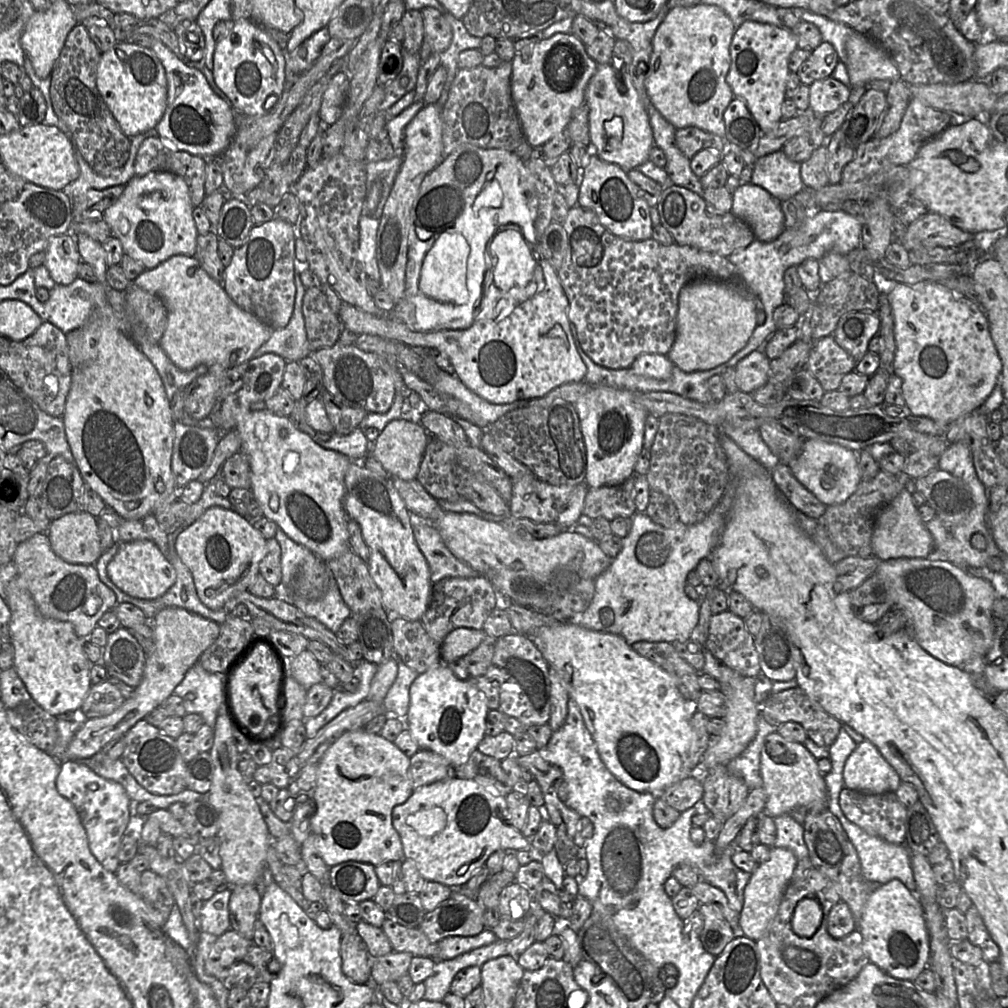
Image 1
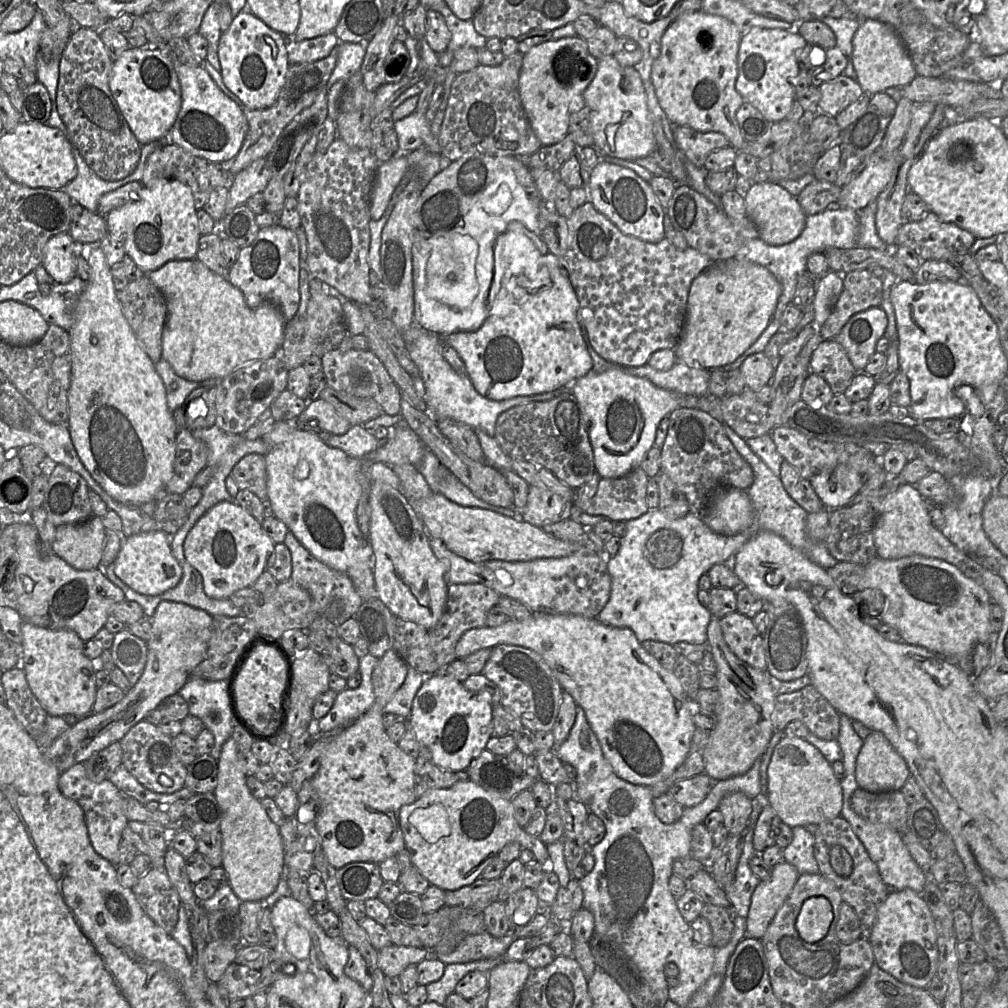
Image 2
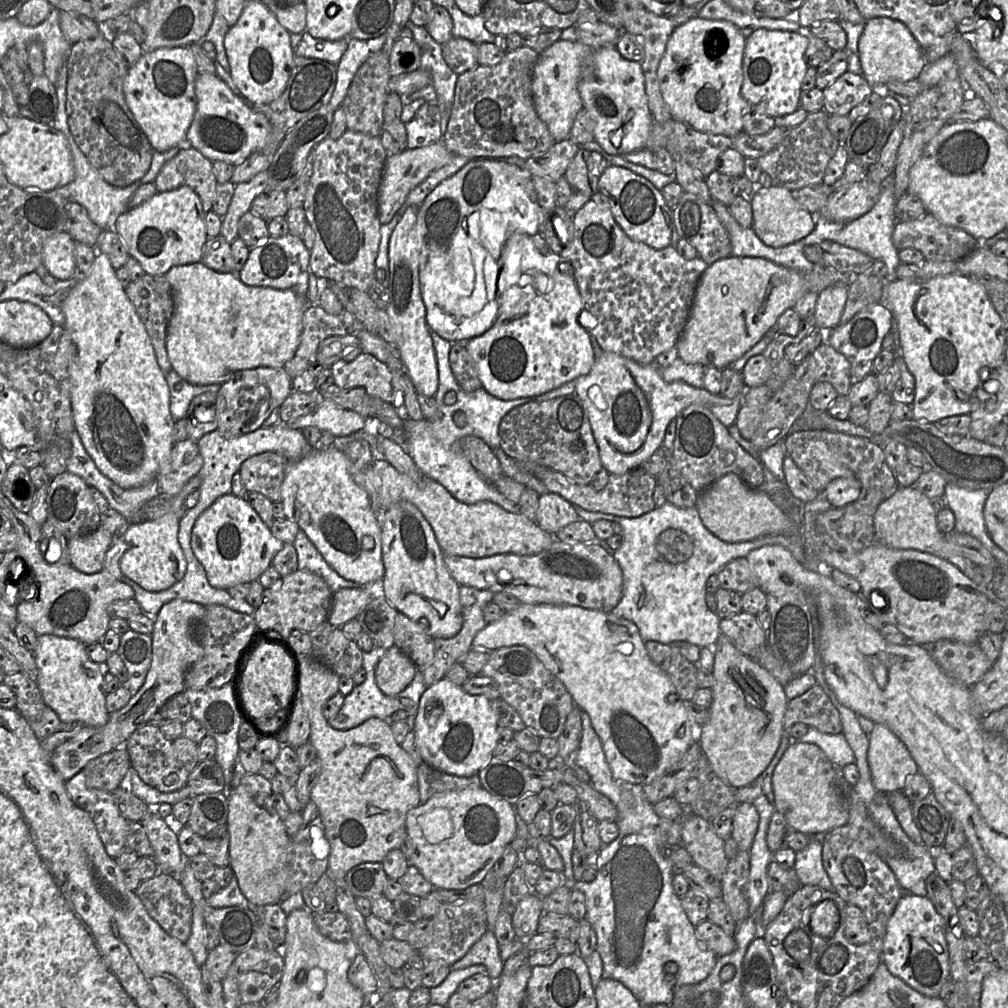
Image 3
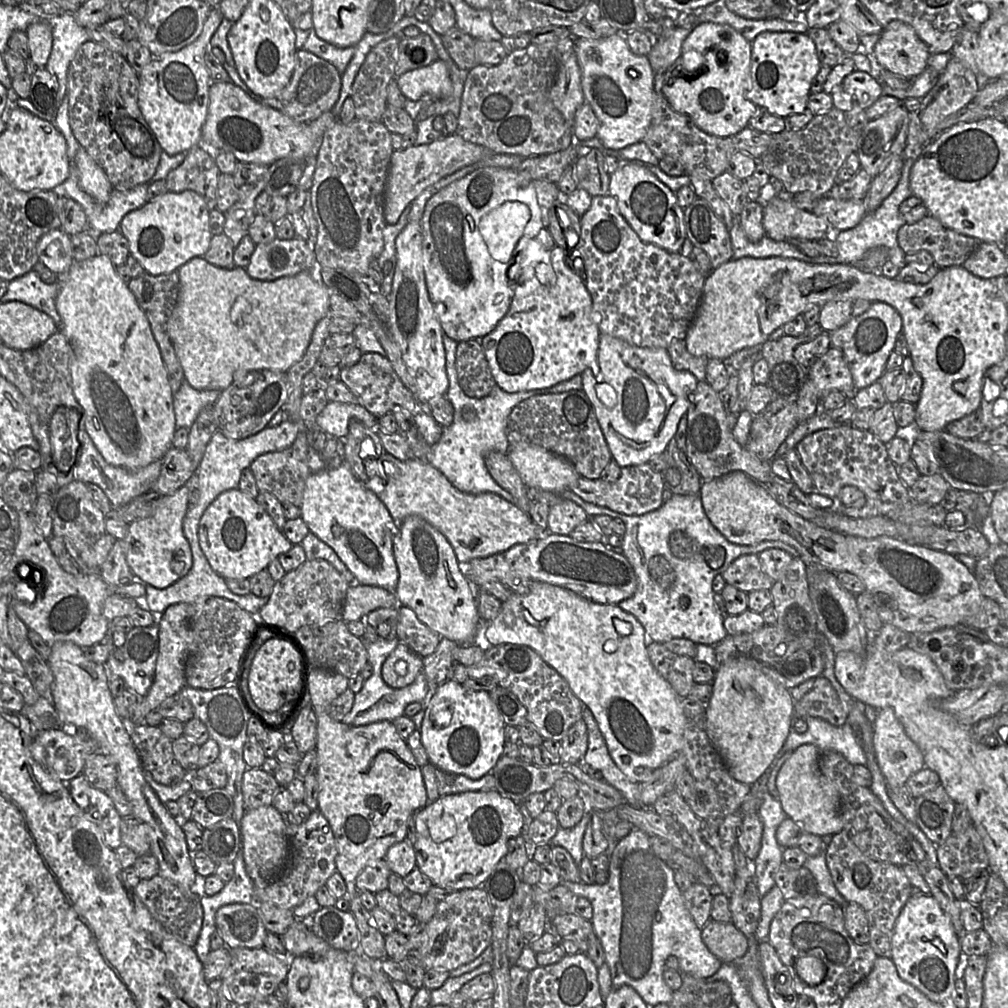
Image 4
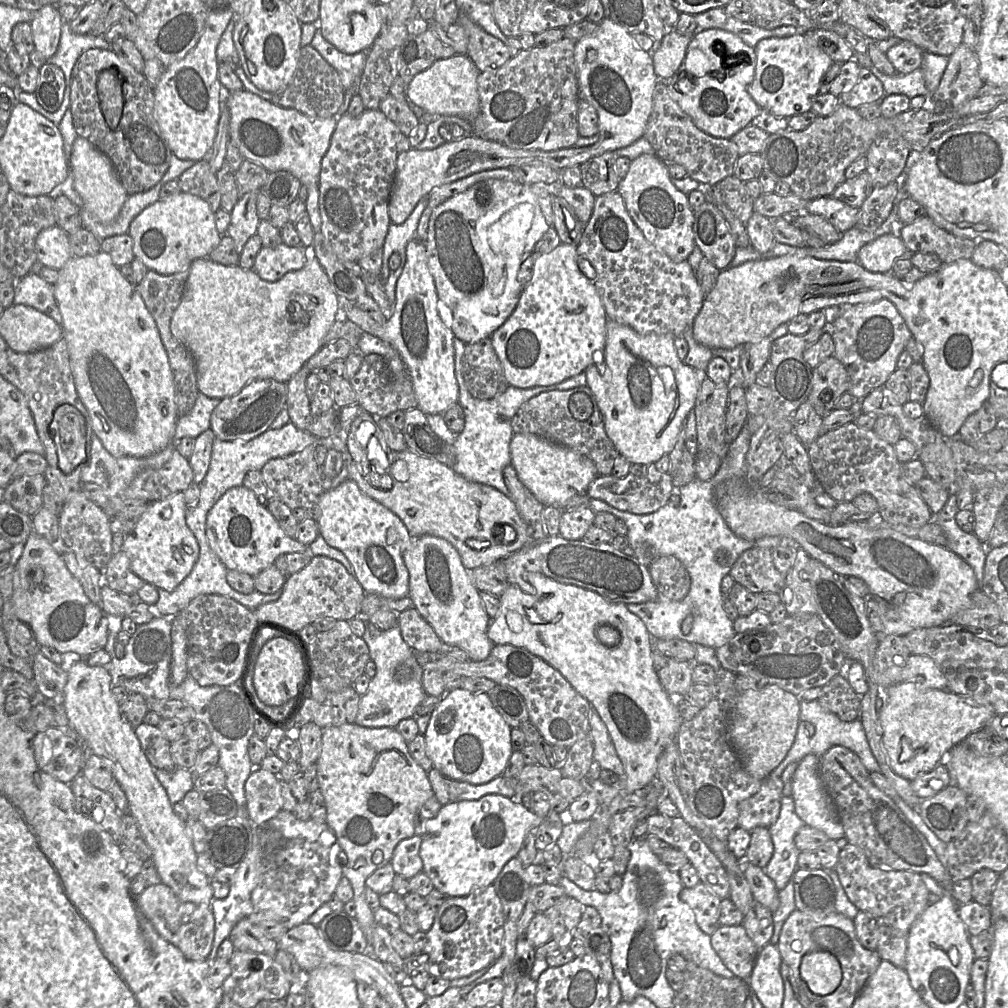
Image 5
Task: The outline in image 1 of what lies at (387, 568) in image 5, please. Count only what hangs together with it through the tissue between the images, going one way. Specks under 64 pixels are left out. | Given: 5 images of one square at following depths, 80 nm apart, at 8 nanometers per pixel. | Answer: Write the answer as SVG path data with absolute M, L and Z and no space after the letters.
M267 409L250 411L235 429L241 438L240 452L250 466L250 490L264 516L273 520L292 540L304 545L320 559L330 560L348 546L348 516L343 506L345 474L353 462L346 455L327 450L314 439L298 430L288 417L278 416Z

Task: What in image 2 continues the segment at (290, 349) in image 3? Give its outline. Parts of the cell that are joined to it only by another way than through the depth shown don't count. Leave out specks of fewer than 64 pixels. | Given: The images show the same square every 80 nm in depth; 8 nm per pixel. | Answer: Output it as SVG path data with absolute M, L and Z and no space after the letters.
M173 260L145 273L165 297L168 317L162 359L189 381L224 379L233 371L280 354L286 322L270 303L249 307L243 293L200 260Z

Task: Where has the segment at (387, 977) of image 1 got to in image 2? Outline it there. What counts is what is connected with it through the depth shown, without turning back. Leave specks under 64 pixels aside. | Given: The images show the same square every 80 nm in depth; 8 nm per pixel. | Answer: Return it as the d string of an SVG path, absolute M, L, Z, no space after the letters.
M390 944L378 951L378 967L385 976L399 976L410 964L418 964L431 956L424 947L407 947Z

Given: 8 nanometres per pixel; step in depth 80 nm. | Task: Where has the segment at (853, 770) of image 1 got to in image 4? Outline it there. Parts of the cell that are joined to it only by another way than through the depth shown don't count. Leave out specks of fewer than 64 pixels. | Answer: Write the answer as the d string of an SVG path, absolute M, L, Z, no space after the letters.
M886 707L879 711L874 724L873 745L878 766L889 788L905 785L912 775L926 768L922 752L907 736L892 708Z

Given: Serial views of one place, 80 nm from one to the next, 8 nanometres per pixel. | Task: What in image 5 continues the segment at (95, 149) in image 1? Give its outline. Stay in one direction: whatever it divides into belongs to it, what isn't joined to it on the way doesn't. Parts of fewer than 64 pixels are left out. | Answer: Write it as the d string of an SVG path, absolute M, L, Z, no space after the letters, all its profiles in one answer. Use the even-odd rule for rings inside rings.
M91 48L83 52L72 69L70 109L75 130L112 162L127 193L148 191L159 183L170 166L172 151L154 117L154 88L142 72L115 52ZM116 68L123 82L124 108L119 122L106 118L100 106L97 83L100 74Z

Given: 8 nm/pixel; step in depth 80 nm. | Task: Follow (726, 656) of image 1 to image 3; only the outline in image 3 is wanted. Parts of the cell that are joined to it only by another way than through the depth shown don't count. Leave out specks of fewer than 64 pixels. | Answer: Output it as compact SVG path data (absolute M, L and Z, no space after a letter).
M741 612L720 620L722 636L745 656L766 644L766 631L761 628L755 615Z

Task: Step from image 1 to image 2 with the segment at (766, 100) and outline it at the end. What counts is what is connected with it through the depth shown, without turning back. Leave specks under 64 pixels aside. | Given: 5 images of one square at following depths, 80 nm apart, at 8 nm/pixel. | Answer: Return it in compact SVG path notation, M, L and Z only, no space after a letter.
M753 27L742 35L738 51L738 76L735 88L770 123L785 119L794 102L795 78L800 72L798 52L806 46L806 40L794 31Z

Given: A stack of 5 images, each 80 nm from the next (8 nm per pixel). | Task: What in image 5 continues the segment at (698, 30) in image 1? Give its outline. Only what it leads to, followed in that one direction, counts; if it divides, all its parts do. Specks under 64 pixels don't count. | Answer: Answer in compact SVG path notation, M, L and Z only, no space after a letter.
M707 29L698 31L690 40L685 59L680 69L668 80L660 80L666 82L669 96L680 106L680 108L692 119L697 128L716 138L731 139L737 132L751 125L752 120L757 117L762 108L751 98L749 94L749 86L755 76L756 68L756 52L755 49L747 45L740 37L737 35L722 30L722 29Z

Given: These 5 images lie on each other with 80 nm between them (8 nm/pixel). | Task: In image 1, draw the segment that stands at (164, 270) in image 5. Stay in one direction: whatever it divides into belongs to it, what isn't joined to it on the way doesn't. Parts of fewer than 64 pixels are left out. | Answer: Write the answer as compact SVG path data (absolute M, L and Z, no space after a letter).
M151 172L142 177L134 176L125 185L119 199L103 212L103 217L112 236L121 242L124 254L147 270L157 267L174 255L194 257L199 234L193 218L193 209L188 187L181 177L170 172Z

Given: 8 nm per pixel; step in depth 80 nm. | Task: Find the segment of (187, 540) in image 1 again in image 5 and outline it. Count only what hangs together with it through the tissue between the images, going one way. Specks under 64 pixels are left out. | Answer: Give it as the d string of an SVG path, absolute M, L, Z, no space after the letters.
M240 485L227 490L207 514L206 537L212 551L228 570L255 577L282 554L309 552L307 545L288 536L266 508L262 498Z

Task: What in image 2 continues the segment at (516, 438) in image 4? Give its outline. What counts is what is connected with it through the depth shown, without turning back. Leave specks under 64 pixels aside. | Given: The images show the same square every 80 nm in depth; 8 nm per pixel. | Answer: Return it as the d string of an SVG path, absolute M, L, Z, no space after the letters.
M573 393L503 412L497 419L494 438L511 459L539 465L573 489L582 486L596 472L586 415Z

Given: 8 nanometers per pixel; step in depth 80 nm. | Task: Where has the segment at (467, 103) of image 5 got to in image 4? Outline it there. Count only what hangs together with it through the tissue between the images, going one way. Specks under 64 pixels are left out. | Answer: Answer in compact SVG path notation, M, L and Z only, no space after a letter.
M439 59L426 67L406 72L395 80L408 100L422 100L425 95L445 99L453 92L447 64Z

